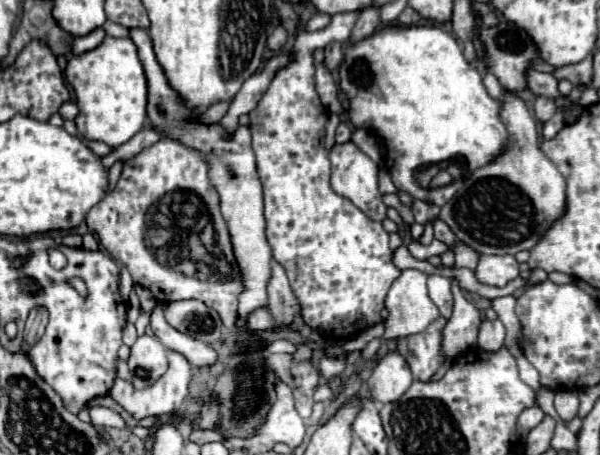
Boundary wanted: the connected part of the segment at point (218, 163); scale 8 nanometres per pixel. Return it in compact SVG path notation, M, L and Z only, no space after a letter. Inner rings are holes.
M133 28L131 30L131 40L137 46L139 58L145 68L147 76L147 88L149 88L149 102L147 102L147 114L149 114L149 124L157 130L167 134L173 140L179 140L191 148L201 150L207 154L211 162L209 178L213 186L217 188L221 196L221 212L229 224L229 234L235 250L235 258L241 266L243 274L243 284L245 292L239 296L239 316L241 320L253 312L255 308L261 308L267 304L267 280L271 276L271 248L265 238L265 218L263 218L263 194L261 194L261 182L255 170L255 154L251 150L251 134L249 128L239 126L237 132L231 136L231 140L225 140L225 132L219 124L213 126L203 126L197 122L197 112L185 108L179 102L179 96L171 86L167 84L167 78L161 70L161 66L155 60L151 38L147 30ZM229 168L235 172L235 176L229 176Z

